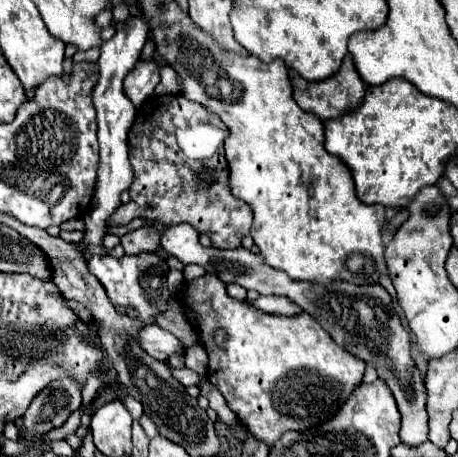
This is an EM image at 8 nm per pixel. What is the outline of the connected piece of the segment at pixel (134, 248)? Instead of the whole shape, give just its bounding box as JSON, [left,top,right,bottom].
[121,226,159,254]

